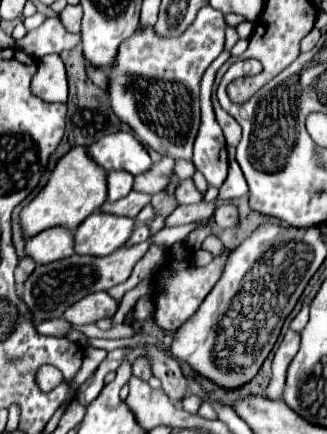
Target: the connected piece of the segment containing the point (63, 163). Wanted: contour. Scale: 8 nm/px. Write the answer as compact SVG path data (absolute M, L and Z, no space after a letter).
M72 148L66 152L58 160L48 184L20 210L20 226L24 236L32 238L54 226L64 226L74 232L86 216L100 210L106 202L106 172L102 172L100 166L86 154L86 148Z

